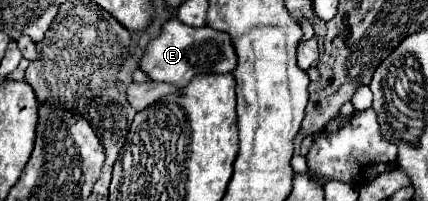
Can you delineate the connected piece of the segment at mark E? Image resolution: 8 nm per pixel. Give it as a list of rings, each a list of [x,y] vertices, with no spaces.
[[[170,18],[162,32],[150,40],[146,52],[140,58],[140,70],[154,82],[166,82],[176,88],[184,88],[196,74],[226,74],[234,72],[236,52],[226,32],[212,30],[208,26],[190,28],[176,18]]]

